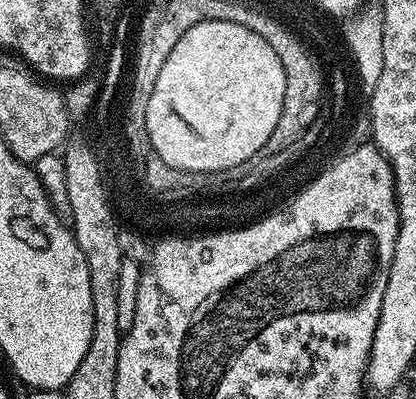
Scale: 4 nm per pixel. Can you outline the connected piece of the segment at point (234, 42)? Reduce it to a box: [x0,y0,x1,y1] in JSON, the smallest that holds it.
[146,20,286,172]

